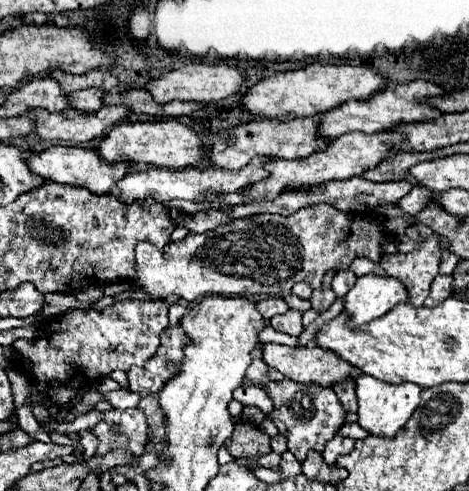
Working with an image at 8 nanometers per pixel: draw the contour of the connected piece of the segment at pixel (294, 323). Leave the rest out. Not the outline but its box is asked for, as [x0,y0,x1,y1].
[269,309,303,335]

